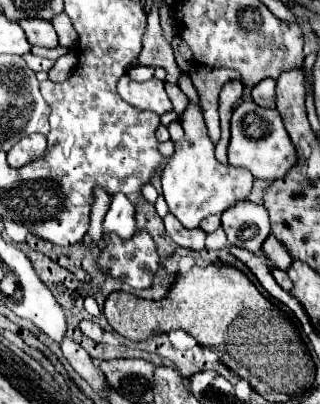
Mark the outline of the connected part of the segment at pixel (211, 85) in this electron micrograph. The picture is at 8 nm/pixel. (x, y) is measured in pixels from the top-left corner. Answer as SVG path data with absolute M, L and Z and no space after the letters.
M196 66L190 70L190 78L200 94L200 108L204 114L204 122L208 128L210 140L216 144L220 140L220 122L218 122L218 94L226 82L238 80L242 82L240 72L232 68L210 70L204 66Z

